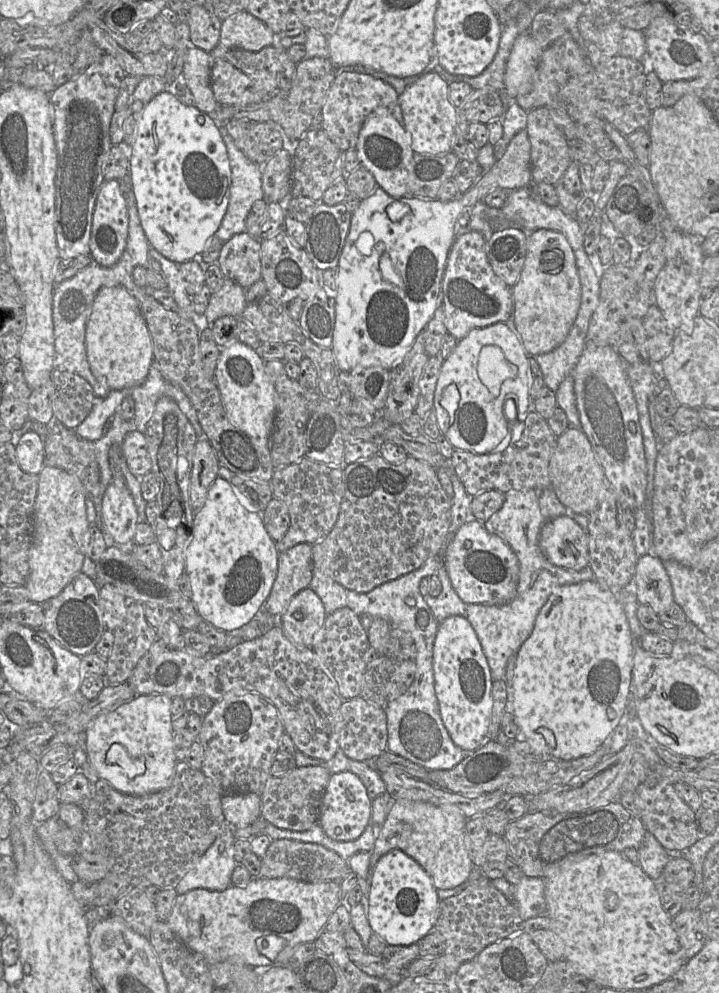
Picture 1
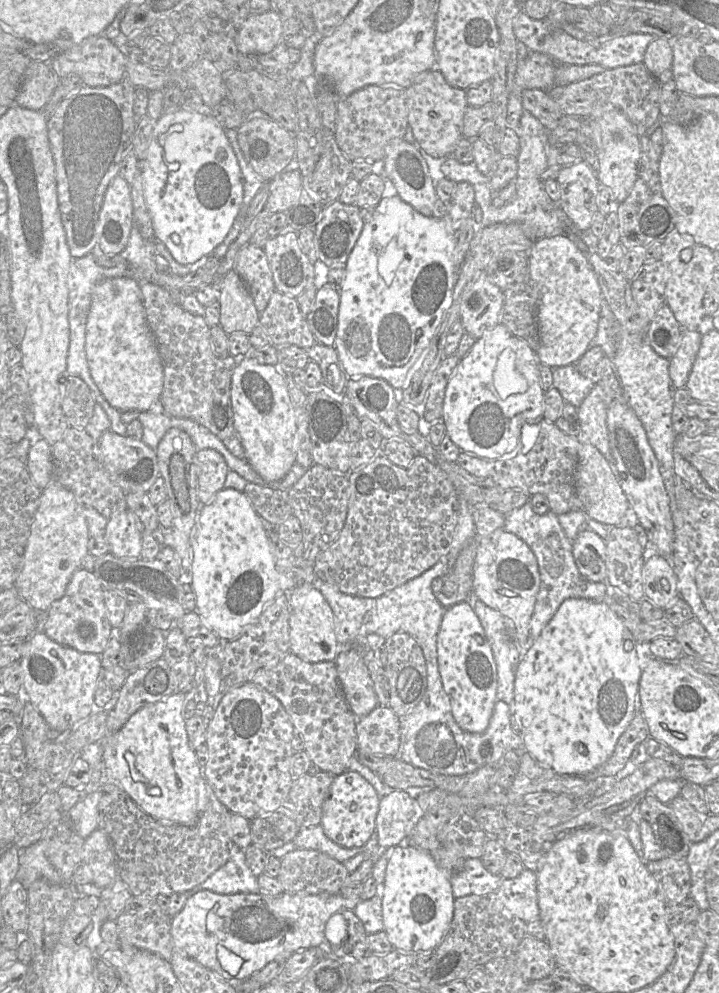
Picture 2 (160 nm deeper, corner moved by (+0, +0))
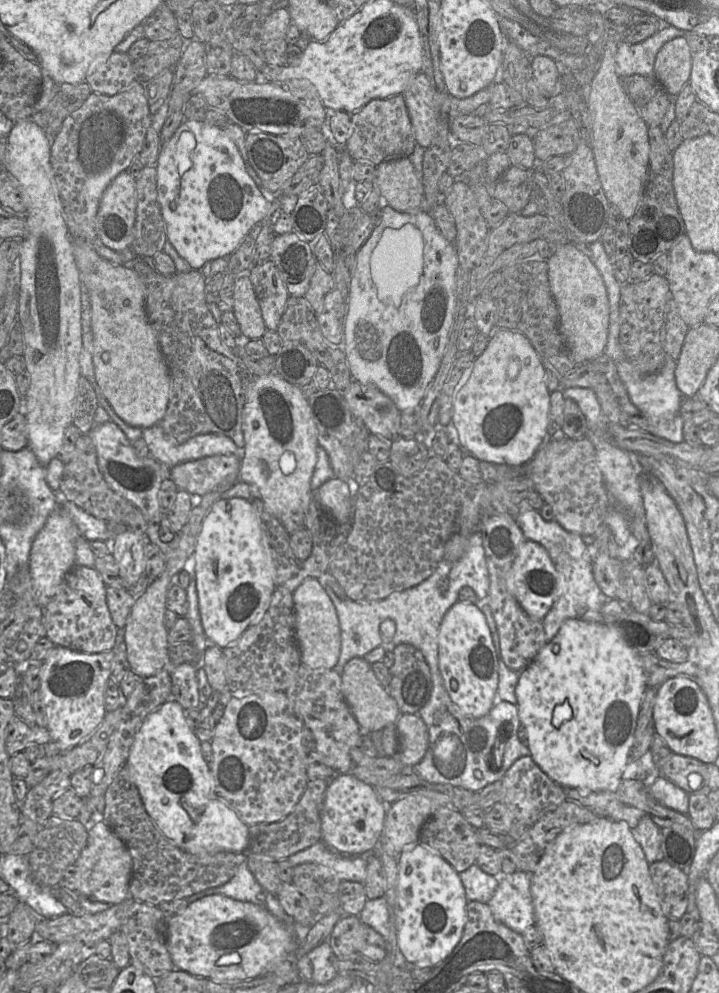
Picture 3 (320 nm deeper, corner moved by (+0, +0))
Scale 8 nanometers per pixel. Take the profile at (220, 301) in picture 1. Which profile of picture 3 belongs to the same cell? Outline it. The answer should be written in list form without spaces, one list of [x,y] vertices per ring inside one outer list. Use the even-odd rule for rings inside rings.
[[[249,276],[236,277],[232,298],[234,301],[233,313],[242,336],[246,339],[261,339],[267,328]]]

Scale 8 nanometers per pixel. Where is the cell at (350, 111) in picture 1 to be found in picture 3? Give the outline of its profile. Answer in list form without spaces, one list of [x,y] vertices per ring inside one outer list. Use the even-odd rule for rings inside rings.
[[[403,95],[371,100],[359,111],[351,114],[351,123],[352,134],[343,148],[353,161],[368,162],[377,167],[387,160],[408,158],[416,146]]]

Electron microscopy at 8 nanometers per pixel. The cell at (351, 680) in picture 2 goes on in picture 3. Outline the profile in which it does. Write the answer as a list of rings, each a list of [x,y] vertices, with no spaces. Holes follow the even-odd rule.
[[[354,657],[341,673],[342,692],[351,712],[363,732],[380,731],[388,724],[396,724],[401,712],[396,701],[376,678],[371,664],[364,657]]]

